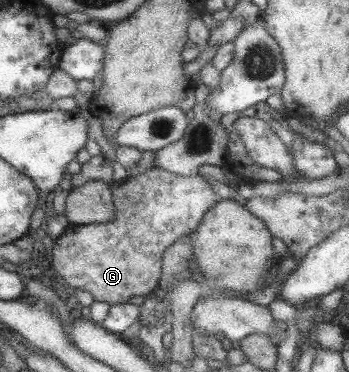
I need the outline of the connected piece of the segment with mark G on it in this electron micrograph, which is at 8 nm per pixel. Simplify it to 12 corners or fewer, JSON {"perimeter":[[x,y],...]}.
{"perimeter":[[156,167],[113,182],[114,219],[70,224],[59,287],[118,304],[222,198]]}

